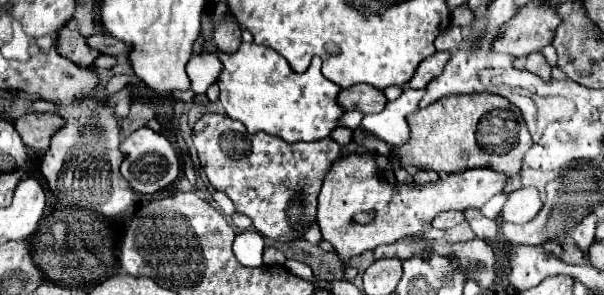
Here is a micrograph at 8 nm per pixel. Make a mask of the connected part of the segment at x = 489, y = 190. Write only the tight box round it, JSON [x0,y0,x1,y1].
[317,154,509,264]

